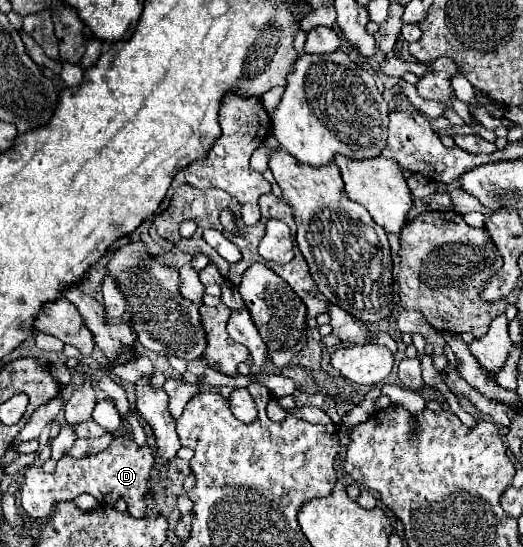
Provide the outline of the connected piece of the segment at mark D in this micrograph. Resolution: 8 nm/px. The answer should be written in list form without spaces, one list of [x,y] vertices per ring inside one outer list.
[[[127,435],[113,439],[113,443],[95,455],[87,455],[83,459],[73,459],[69,455],[61,457],[53,473],[45,473],[41,467],[29,467],[25,471],[25,481],[21,487],[21,507],[25,513],[33,519],[37,517],[49,517],[51,505],[55,501],[73,501],[75,497],[89,493],[99,503],[111,505],[117,499],[125,499],[129,513],[133,517],[143,517],[145,511],[145,493],[147,493],[147,481],[149,471],[155,465],[155,455],[149,447],[139,447],[135,441]]]

